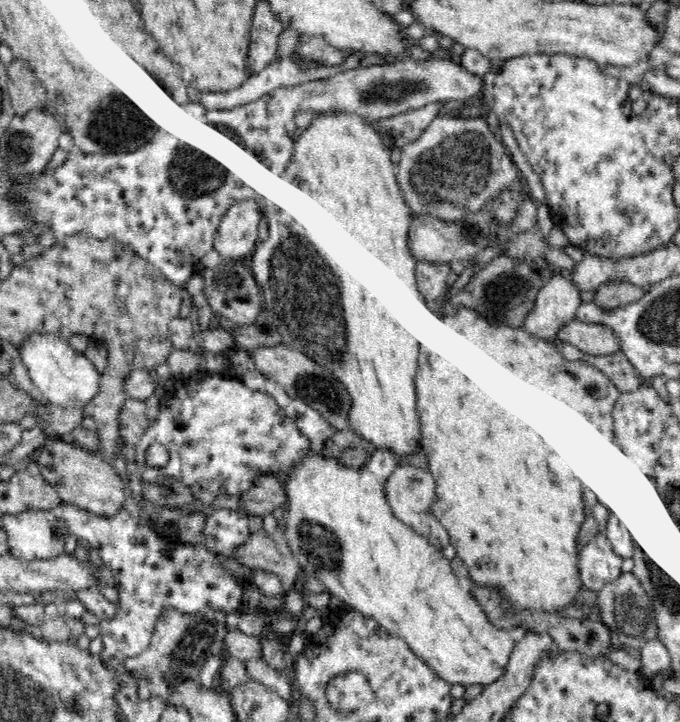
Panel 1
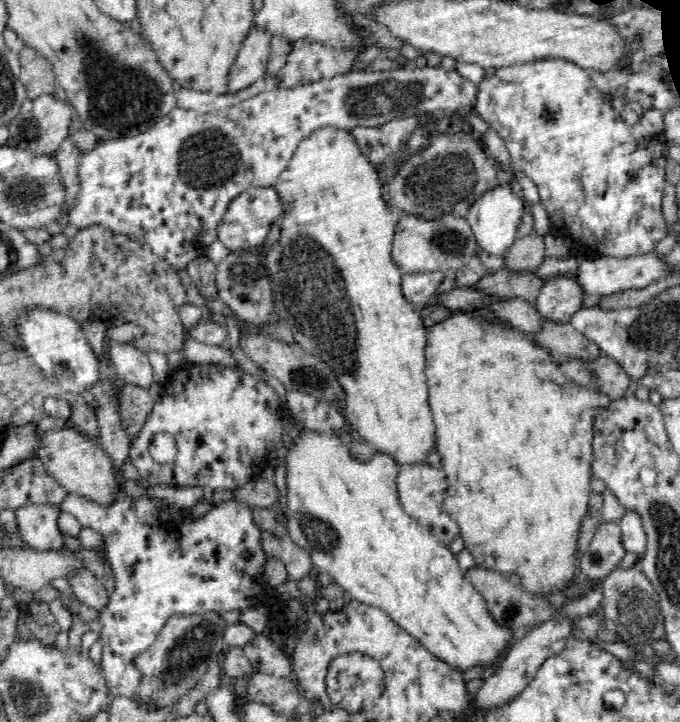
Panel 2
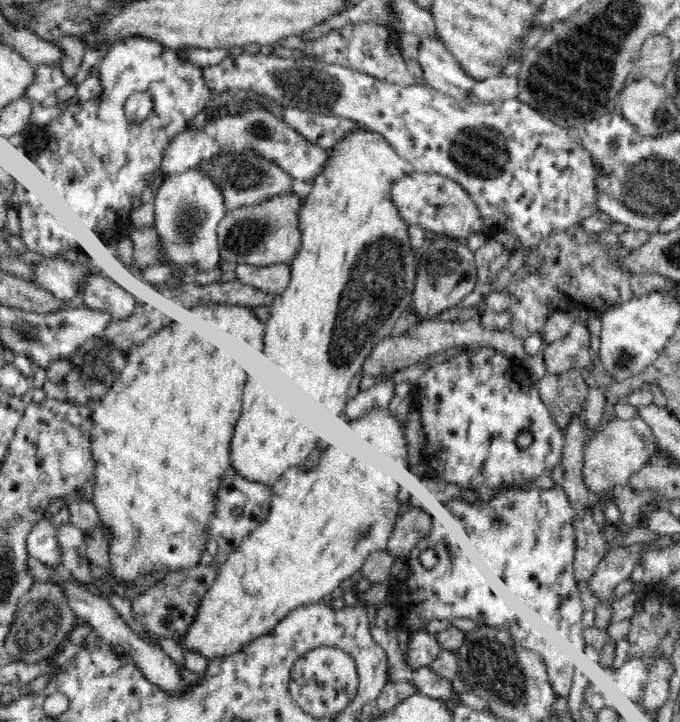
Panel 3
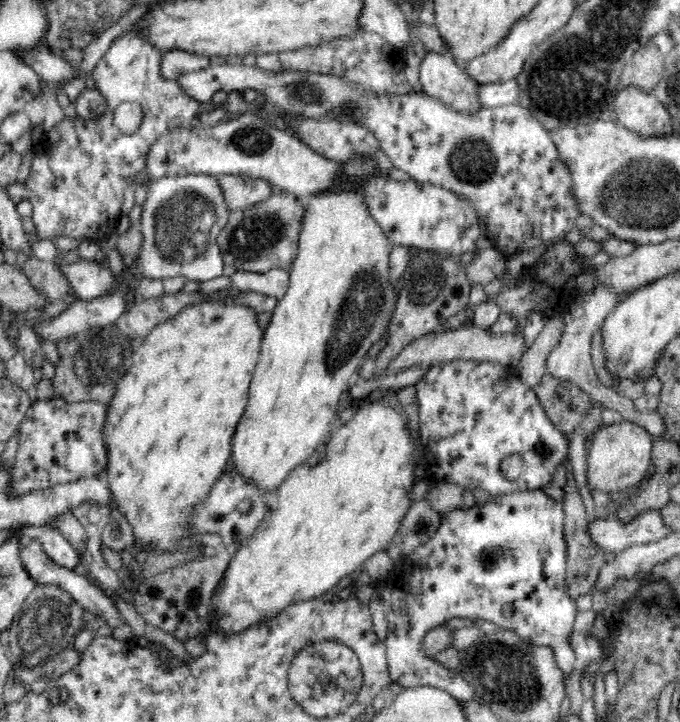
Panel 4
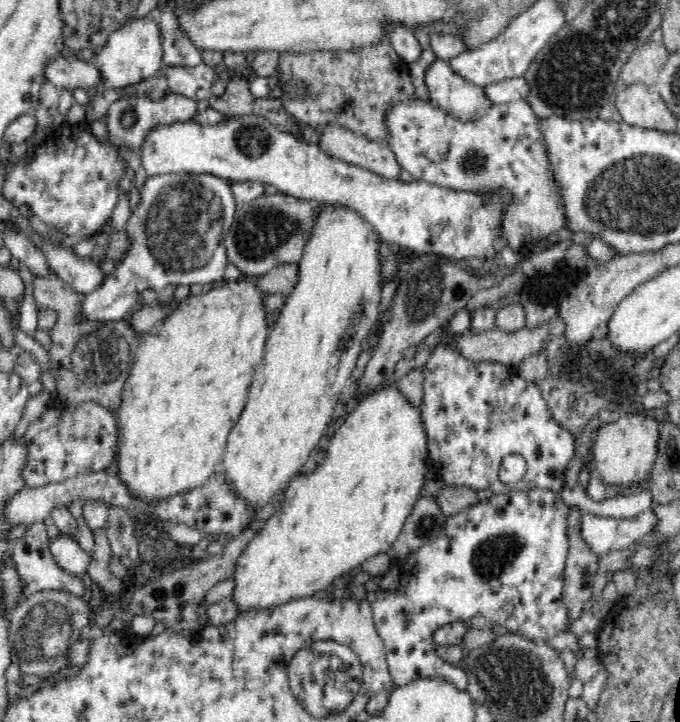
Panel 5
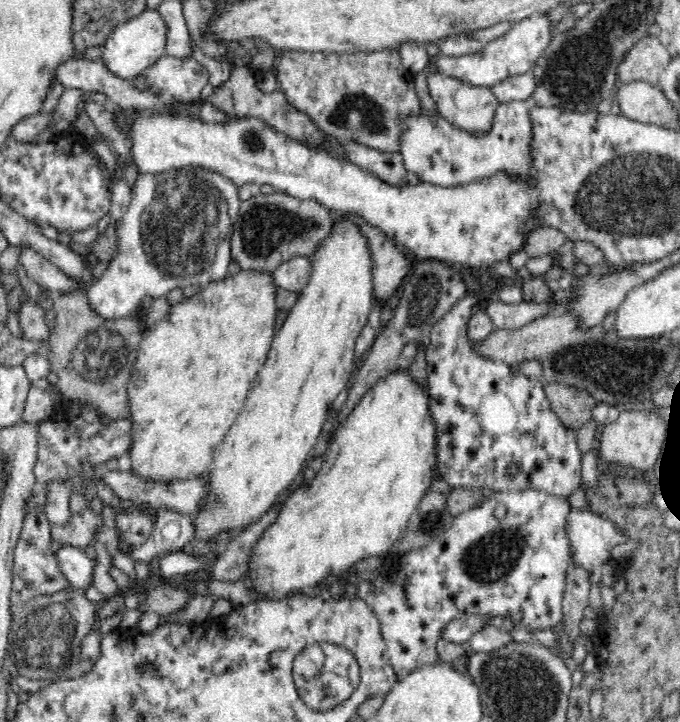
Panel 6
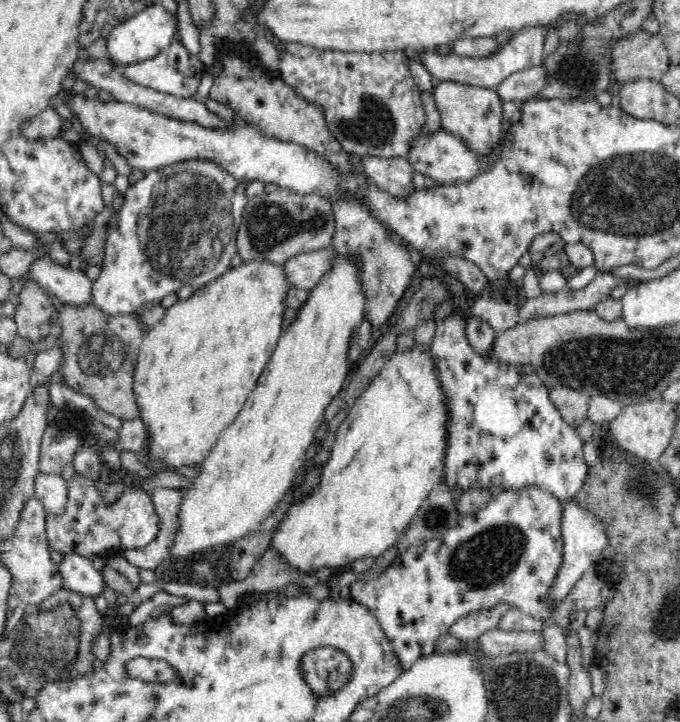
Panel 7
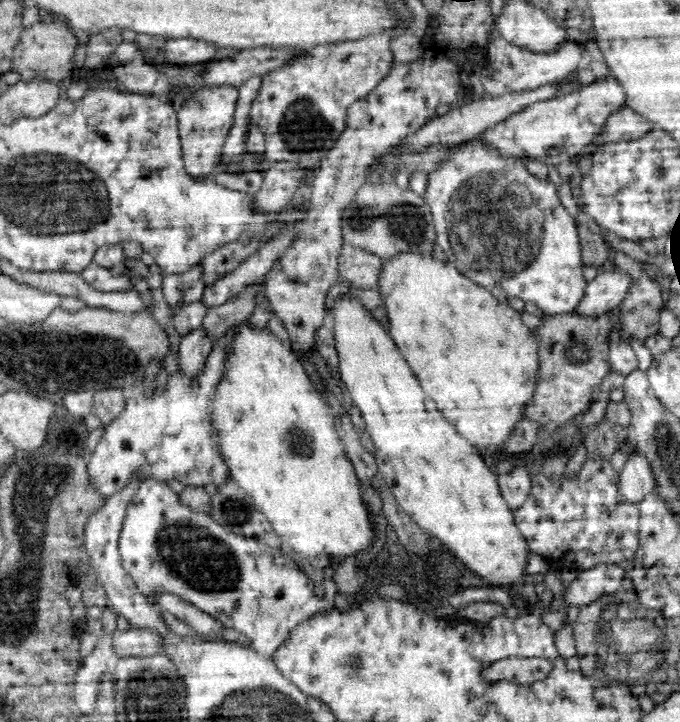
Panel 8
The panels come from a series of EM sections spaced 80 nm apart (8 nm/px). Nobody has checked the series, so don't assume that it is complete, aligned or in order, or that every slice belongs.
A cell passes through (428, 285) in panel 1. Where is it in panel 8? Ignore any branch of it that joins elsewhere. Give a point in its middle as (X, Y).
(359, 268)

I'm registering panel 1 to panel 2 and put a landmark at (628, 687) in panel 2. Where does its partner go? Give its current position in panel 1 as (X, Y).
(622, 693)

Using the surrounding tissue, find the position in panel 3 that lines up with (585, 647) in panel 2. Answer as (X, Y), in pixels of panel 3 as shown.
(88, 653)

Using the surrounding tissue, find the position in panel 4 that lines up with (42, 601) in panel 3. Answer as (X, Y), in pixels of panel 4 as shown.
(47, 595)

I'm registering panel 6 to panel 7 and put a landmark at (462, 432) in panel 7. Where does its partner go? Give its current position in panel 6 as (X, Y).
(462, 432)

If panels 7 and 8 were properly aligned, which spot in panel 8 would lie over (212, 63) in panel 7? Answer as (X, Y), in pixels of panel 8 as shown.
(467, 63)

